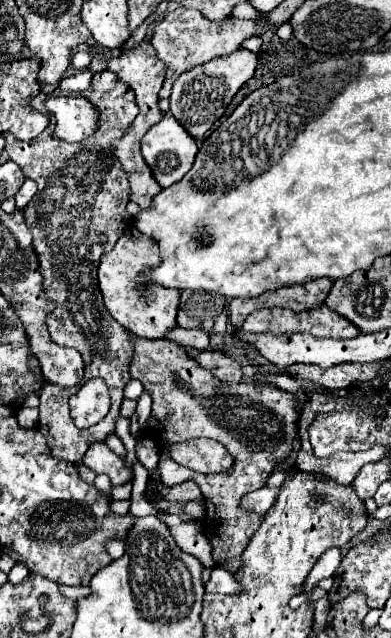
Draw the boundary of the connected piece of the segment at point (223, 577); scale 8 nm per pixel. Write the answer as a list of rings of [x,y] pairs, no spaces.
[[[214,567],[212,575],[208,579],[208,583],[204,585],[206,593],[222,593],[222,595],[232,595],[232,593],[240,593],[240,585],[236,585],[236,579],[232,577],[232,573],[224,567]]]

